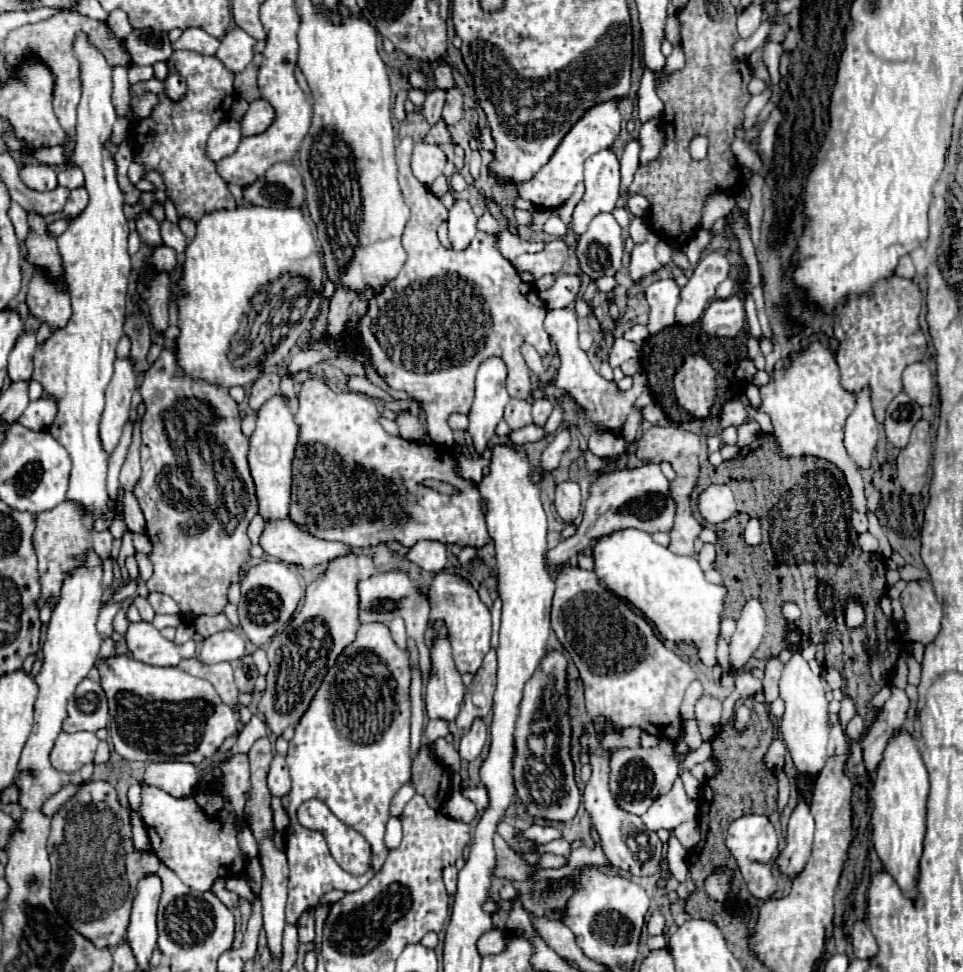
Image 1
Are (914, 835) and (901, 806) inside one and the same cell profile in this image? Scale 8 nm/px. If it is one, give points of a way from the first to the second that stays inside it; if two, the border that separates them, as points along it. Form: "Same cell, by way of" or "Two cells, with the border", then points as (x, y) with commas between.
Same cell, by way of (902, 825)

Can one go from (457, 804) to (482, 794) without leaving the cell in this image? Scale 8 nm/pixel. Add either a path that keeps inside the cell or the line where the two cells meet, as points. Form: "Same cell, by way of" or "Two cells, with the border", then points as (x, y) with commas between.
Two cells, with the border (461, 791), (464, 797), (471, 799), (477, 805), (479, 814), (481, 814)

